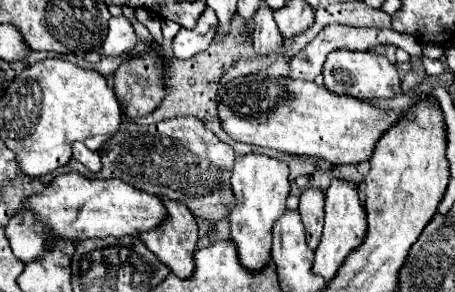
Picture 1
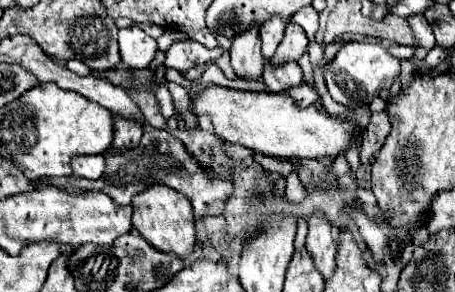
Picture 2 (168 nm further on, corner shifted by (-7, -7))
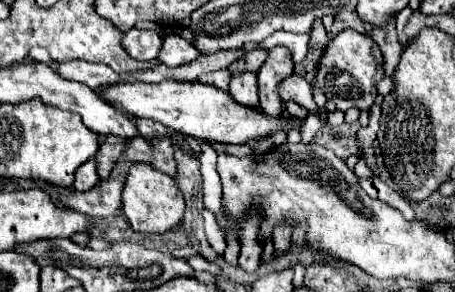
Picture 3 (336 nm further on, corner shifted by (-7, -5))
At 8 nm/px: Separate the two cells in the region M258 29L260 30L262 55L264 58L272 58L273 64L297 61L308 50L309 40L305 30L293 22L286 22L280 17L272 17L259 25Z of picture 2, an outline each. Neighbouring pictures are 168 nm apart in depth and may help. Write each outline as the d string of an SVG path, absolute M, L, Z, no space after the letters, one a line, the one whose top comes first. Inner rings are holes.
M272 17L259 25L260 39L262 44L262 55L264 58L273 58L278 43L283 40L284 32L288 22L280 17Z
M288 22L283 40L278 43L278 47L273 54L273 64L278 65L280 63L297 61L308 50L308 43L309 40L303 27L293 22Z

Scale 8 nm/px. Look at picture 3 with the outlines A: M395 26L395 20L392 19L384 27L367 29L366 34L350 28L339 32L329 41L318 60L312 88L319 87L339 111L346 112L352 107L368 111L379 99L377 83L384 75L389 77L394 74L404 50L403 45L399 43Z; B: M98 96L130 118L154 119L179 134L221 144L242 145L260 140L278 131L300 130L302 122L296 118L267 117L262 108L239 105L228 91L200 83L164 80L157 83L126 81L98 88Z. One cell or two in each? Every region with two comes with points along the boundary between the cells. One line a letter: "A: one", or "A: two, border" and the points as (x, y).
A: two, border (366, 33), (380, 50), (384, 74)
B: one

